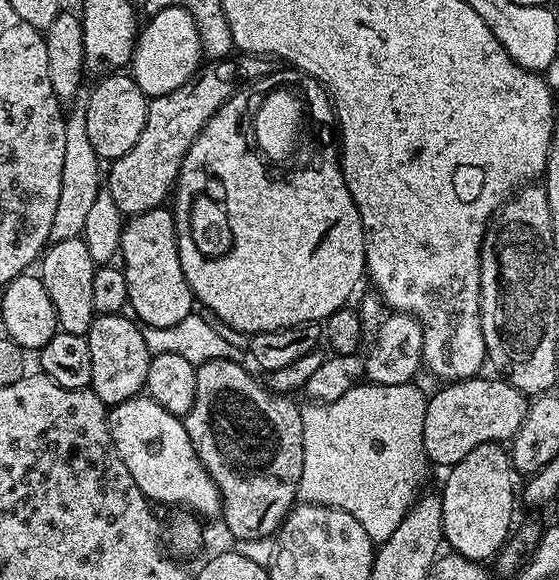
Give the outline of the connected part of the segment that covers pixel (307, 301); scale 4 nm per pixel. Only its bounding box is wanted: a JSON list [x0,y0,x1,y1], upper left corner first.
[173,67,367,335]

